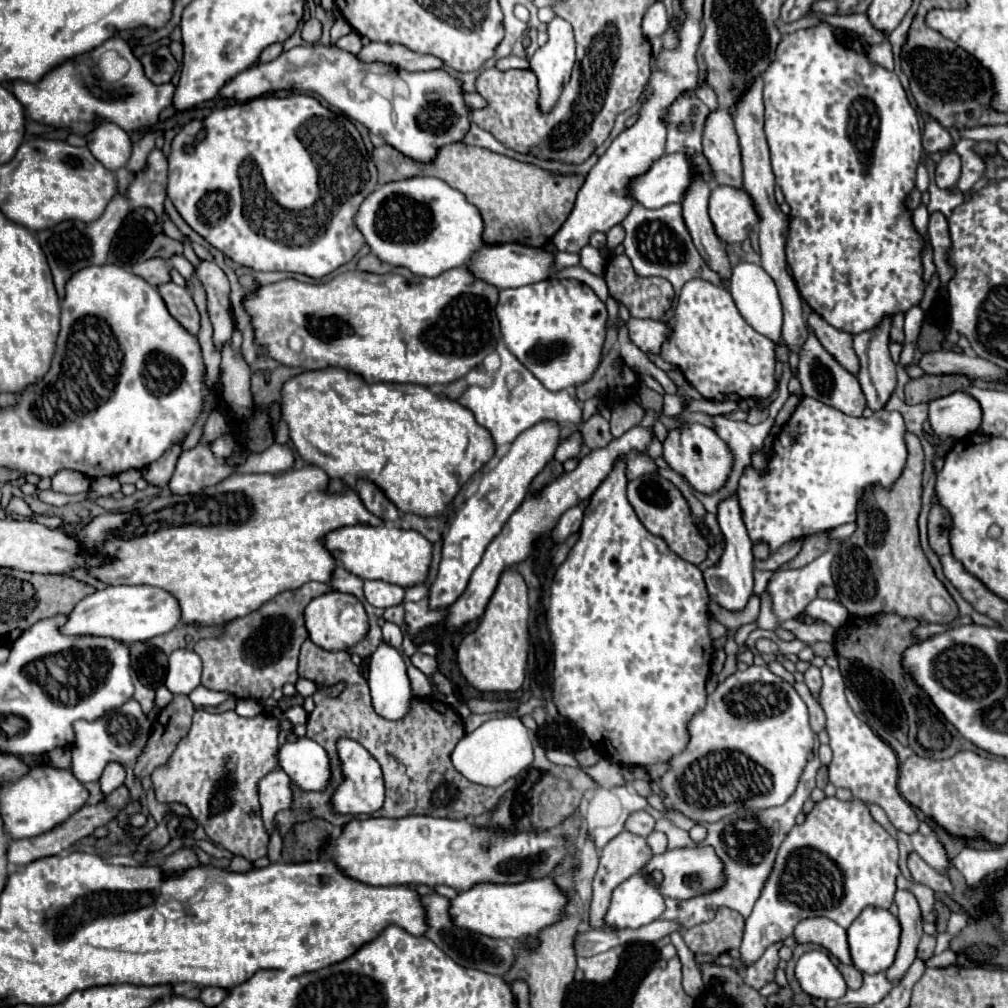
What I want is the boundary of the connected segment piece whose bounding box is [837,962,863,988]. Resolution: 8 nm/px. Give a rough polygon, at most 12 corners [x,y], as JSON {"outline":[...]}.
{"outline":[[837,962],[849,988],[861,986],[861,972],[855,966]]}

